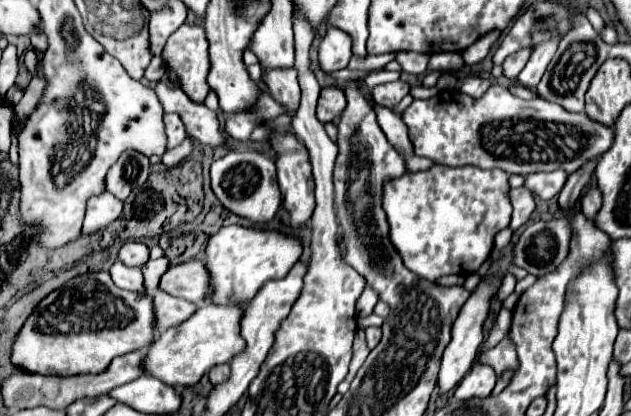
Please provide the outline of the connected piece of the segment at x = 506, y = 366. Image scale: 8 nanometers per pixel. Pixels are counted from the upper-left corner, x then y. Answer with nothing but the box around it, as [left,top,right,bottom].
[479,334,519,376]

